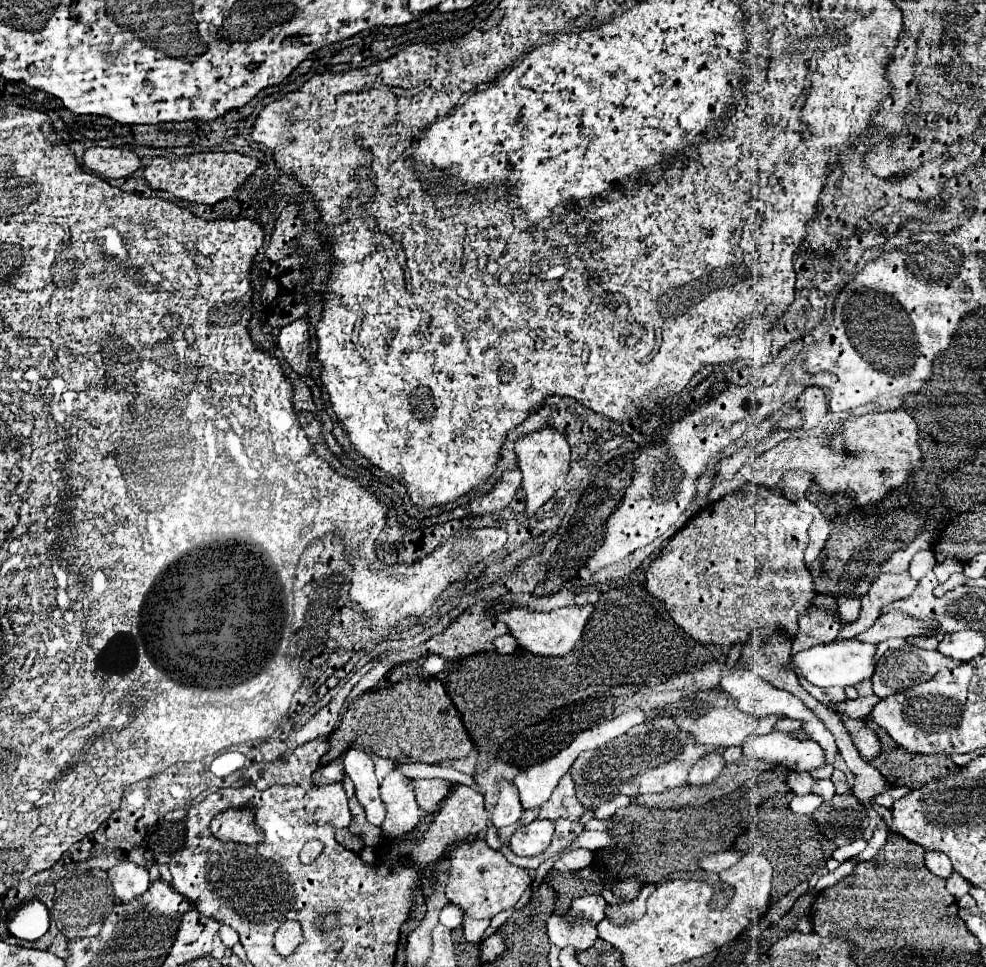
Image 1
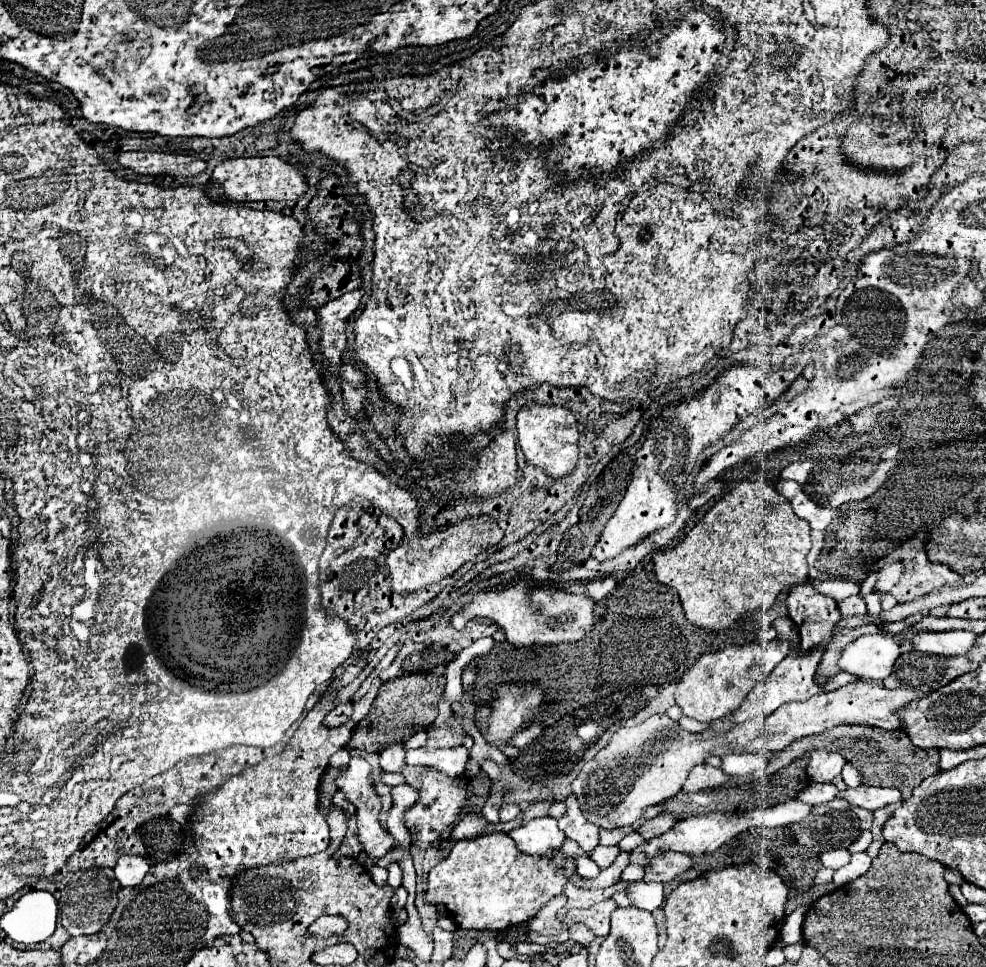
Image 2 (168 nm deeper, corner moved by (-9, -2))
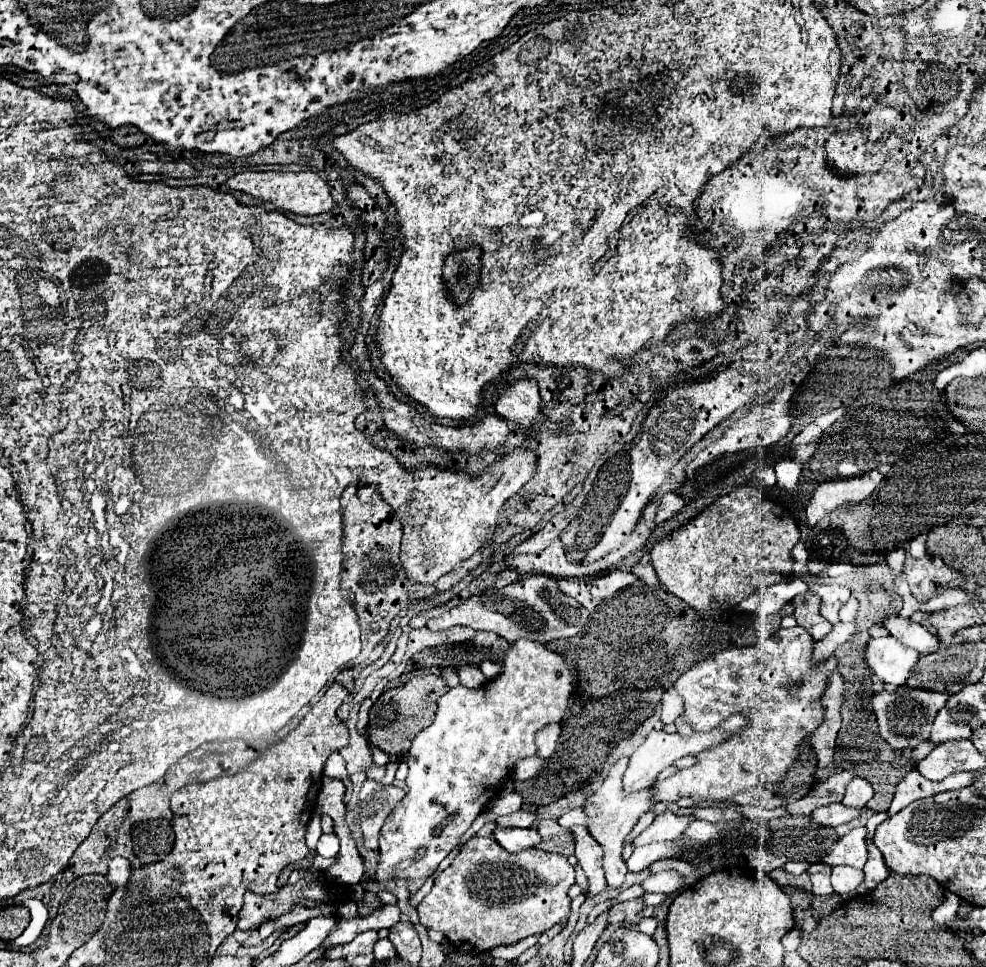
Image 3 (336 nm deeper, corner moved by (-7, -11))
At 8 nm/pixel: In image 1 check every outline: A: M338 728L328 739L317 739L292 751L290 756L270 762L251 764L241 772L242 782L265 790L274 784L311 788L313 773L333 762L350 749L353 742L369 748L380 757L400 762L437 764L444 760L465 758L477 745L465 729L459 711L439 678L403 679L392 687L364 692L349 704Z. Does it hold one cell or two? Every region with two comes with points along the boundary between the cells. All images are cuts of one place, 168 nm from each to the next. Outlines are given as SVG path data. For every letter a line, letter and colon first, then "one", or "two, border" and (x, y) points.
A: two, border (328, 739), (328, 747), (319, 761), (320, 765)

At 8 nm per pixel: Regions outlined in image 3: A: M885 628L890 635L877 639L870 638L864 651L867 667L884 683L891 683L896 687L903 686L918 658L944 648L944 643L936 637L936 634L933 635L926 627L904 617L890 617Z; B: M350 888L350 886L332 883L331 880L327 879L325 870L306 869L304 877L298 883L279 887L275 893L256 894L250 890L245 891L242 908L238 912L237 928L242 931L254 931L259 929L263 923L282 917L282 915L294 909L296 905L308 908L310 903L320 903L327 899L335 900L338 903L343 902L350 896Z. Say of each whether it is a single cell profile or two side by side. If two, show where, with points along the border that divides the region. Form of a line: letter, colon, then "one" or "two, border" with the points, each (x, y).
A: two, border (889, 636), (894, 636), (921, 655)
B: one

